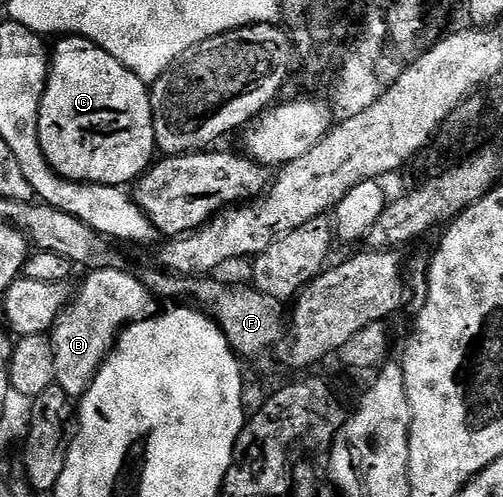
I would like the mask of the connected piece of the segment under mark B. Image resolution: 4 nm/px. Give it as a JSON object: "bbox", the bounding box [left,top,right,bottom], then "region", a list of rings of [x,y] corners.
{"bbox":[51,268,155,398],"region":[[[99,268],[88,273],[89,276],[76,289],[69,305],[61,311],[61,316],[51,329],[51,339],[55,350],[55,378],[56,387],[61,388],[68,396],[80,398],[91,386],[97,376],[102,362],[113,350],[117,337],[122,331],[134,324],[136,320],[143,320],[154,311],[155,297],[149,293],[147,286],[143,286],[140,275],[129,273],[122,268]]]}

